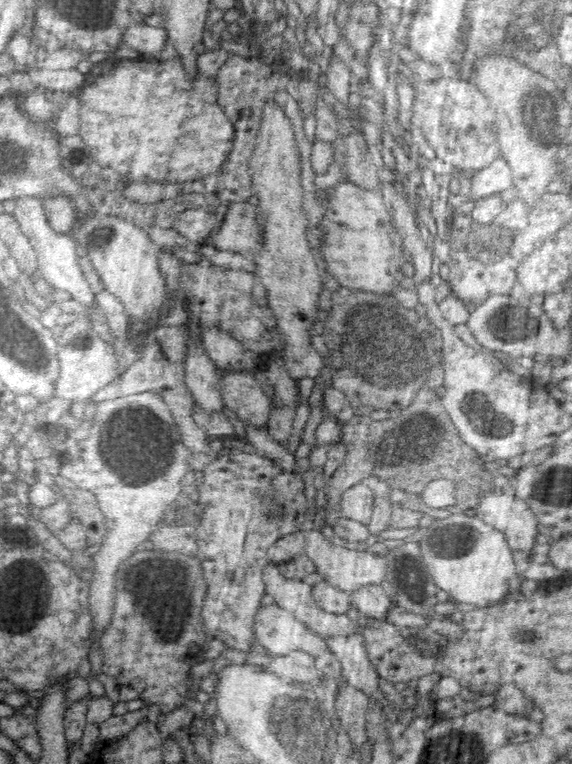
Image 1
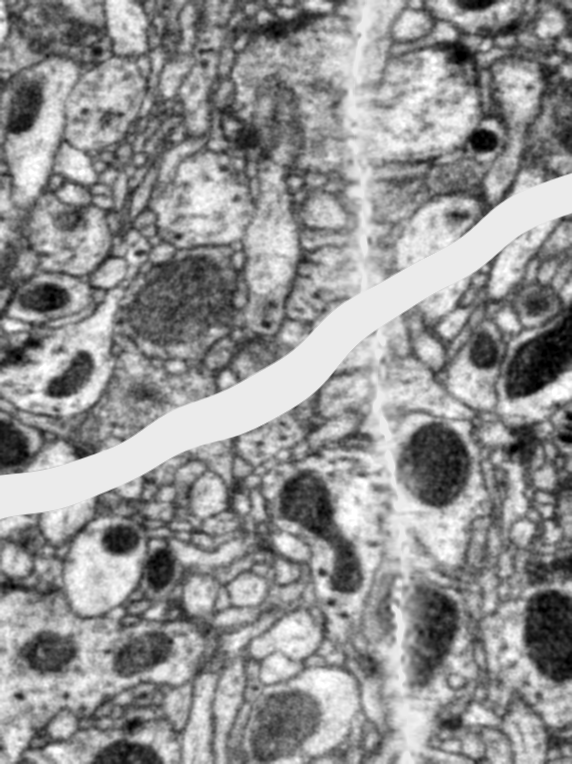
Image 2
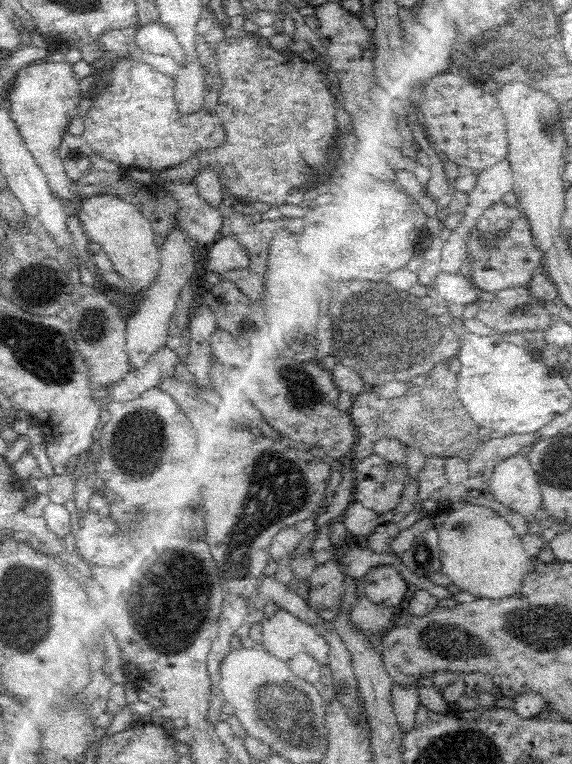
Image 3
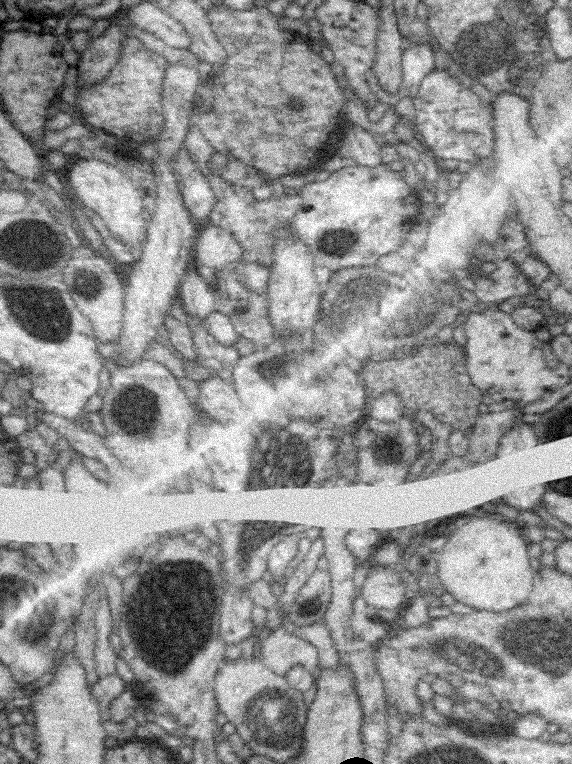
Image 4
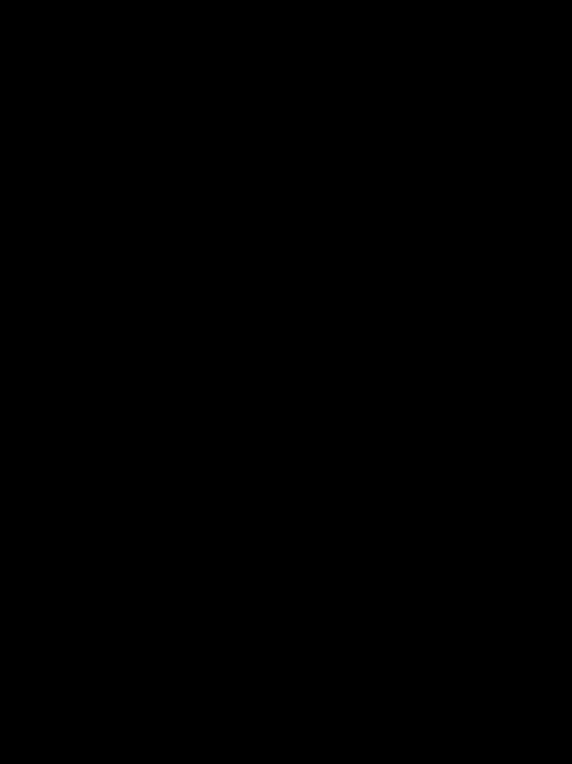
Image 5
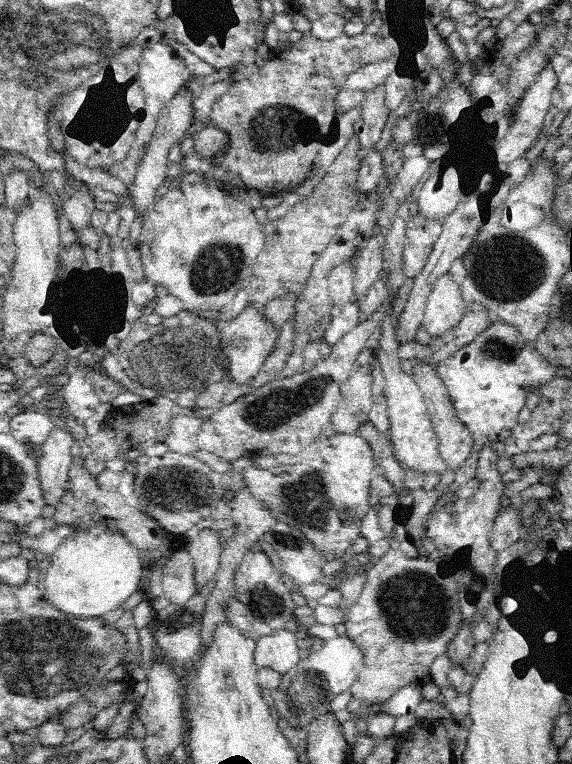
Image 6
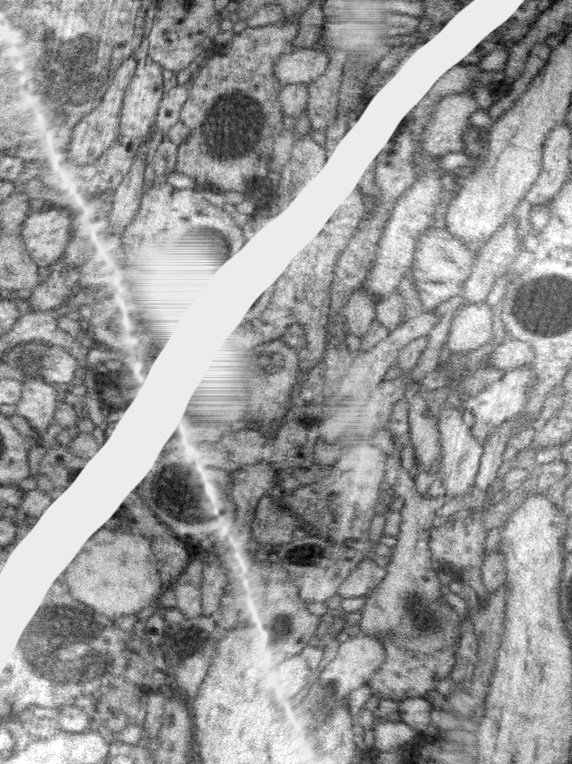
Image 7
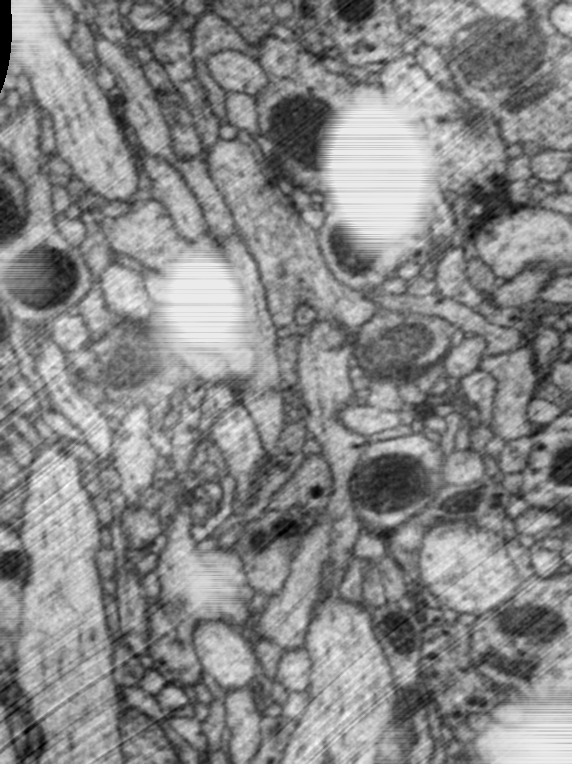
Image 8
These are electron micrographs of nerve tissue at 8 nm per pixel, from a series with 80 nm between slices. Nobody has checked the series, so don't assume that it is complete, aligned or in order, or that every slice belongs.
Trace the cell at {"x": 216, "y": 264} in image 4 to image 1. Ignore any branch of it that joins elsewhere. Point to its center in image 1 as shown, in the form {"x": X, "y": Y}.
{"x": 239, "y": 235}

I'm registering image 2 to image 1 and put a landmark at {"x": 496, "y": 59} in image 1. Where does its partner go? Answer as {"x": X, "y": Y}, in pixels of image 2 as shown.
{"x": 71, "y": 43}

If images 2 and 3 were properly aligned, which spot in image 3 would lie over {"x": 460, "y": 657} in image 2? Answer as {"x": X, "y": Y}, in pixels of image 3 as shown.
{"x": 123, "y": 618}

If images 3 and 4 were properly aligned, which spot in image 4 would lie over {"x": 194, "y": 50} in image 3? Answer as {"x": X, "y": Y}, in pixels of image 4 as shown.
{"x": 185, "y": 23}

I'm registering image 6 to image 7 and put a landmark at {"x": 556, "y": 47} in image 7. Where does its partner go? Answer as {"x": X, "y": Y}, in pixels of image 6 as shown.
{"x": 538, "y": 15}

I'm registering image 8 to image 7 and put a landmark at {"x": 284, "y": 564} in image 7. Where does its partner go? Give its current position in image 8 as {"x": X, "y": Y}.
{"x": 302, "y": 538}

